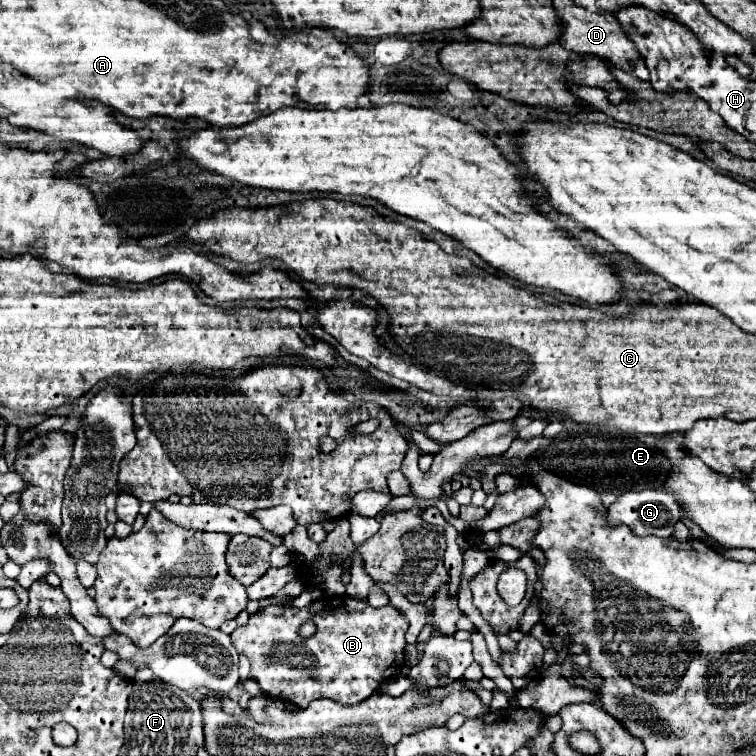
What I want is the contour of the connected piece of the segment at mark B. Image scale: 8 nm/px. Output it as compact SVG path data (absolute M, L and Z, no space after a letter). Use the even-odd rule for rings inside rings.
M344 594L314 600L300 610L268 606L260 614L252 614L246 626L232 632L232 644L250 658L250 676L258 680L268 698L288 702L288 696L300 696L300 704L310 704L316 697L333 696L341 704L358 704L404 668L406 630L406 616L394 606L372 608L366 600ZM306 620L316 624L316 632L310 638L300 638L298 630Z

